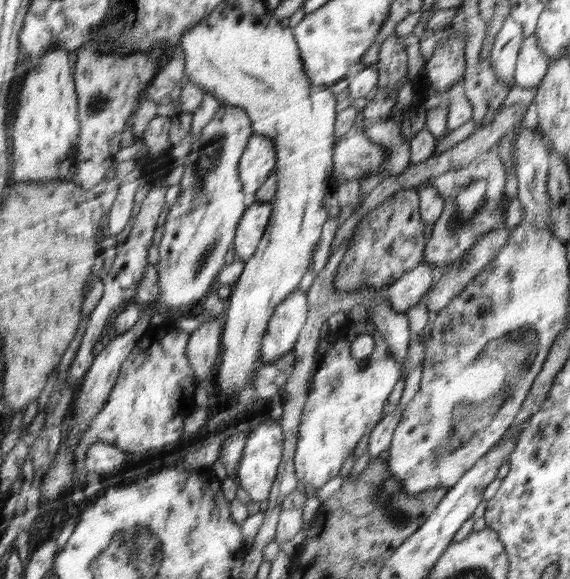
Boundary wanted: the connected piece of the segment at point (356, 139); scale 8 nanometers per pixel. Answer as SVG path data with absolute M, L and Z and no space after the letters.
M360 124L353 125L345 136L336 140L333 152L334 176L336 183L342 183L344 179L364 179L368 173L377 173L385 160L385 147L374 144L370 137L363 131Z

